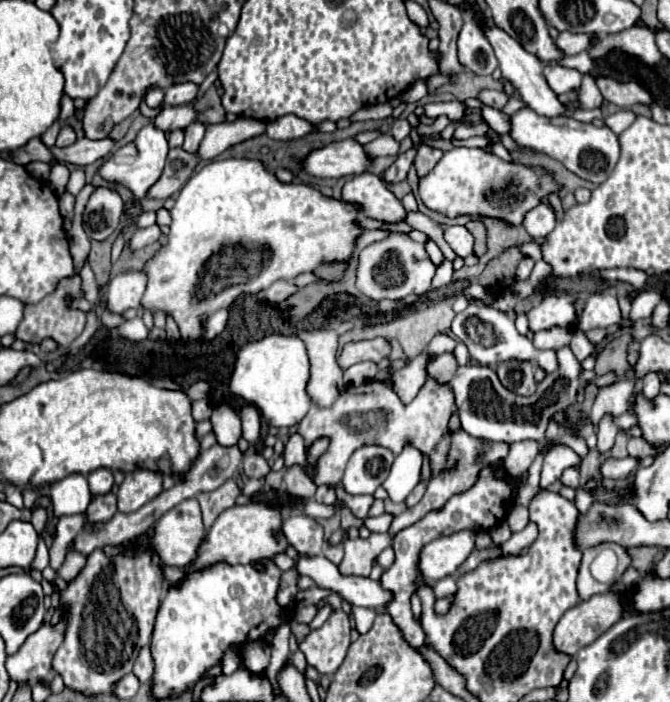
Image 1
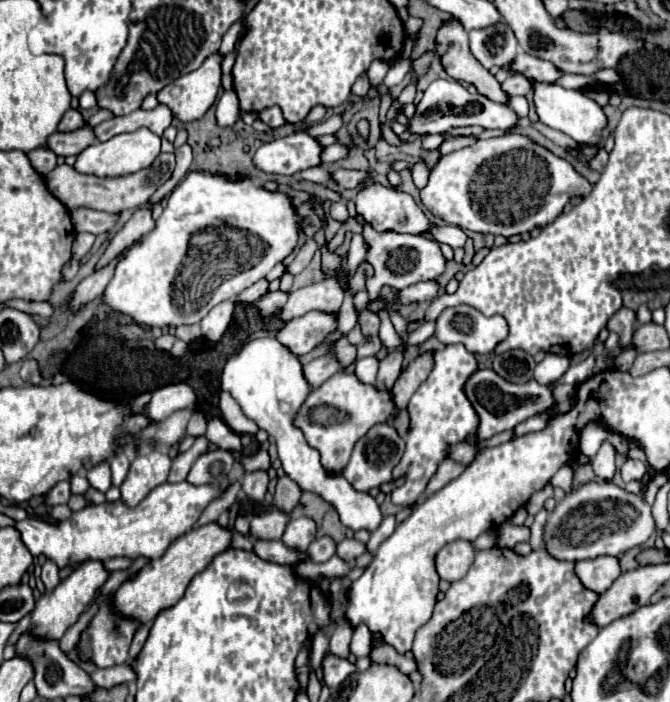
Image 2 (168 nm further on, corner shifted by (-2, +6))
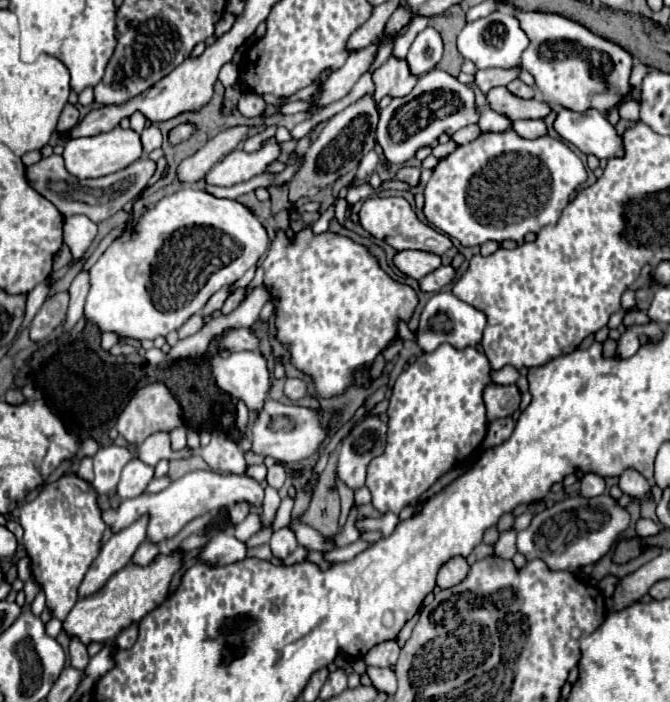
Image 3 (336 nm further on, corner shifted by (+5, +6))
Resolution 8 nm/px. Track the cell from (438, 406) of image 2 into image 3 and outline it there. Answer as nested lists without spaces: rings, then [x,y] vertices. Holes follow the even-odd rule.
[[[441,344],[435,352],[421,354],[415,364],[411,364],[395,382],[391,404],[389,404],[389,432],[387,432],[387,448],[383,456],[375,458],[367,470],[367,488],[373,494],[373,506],[379,512],[395,512],[399,514],[403,506],[417,502],[417,498],[431,488],[439,476],[455,466],[455,460],[471,454],[485,438],[485,406],[481,400],[483,388],[489,380],[489,360],[475,348],[455,350],[451,344]]]

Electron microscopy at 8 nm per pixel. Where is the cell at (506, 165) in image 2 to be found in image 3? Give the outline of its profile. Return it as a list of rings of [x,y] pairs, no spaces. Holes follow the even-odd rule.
[[[509,130],[509,132],[503,132],[503,134],[481,134],[477,140],[469,142],[469,144],[463,144],[463,146],[457,146],[455,152],[451,152],[447,158],[439,160],[439,164],[435,166],[433,170],[433,176],[425,188],[425,204],[423,204],[423,214],[425,218],[435,224],[441,232],[445,232],[447,236],[451,238],[457,238],[463,246],[481,246],[483,242],[487,240],[495,240],[495,242],[503,242],[503,240],[515,240],[515,242],[521,242],[525,238],[525,234],[529,232],[537,232],[545,226],[553,226],[557,224],[559,216],[561,216],[561,210],[567,206],[569,202],[569,196],[587,180],[587,174],[585,174],[585,166],[583,162],[579,160],[579,156],[575,152],[571,152],[561,140],[555,140],[555,138],[549,138],[549,136],[539,136],[539,138],[521,138],[517,132]]]

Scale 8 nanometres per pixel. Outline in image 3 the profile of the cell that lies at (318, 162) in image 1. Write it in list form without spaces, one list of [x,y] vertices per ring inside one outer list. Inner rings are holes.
[[[269,138],[255,152],[233,150],[209,170],[205,180],[207,184],[213,184],[213,186],[233,186],[237,182],[247,182],[253,176],[265,174],[267,168],[279,156],[281,156],[281,144],[275,138]]]

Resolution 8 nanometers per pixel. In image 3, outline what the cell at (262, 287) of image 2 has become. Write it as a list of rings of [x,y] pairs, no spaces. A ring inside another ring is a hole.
[[[225,286],[225,288],[221,288],[217,294],[213,294],[213,296],[211,296],[211,300],[207,302],[207,306],[203,308],[203,314],[205,314],[205,316],[209,316],[211,312],[221,310],[221,306],[225,304],[225,300],[227,300],[227,296],[229,296],[229,294],[231,294],[231,288],[227,288],[227,286]]]

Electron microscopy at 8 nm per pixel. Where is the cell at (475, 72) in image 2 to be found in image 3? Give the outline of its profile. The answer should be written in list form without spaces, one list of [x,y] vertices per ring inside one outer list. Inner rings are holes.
[[[505,86],[491,88],[487,92],[487,102],[489,102],[489,108],[509,116],[511,120],[519,120],[519,118],[543,118],[549,112],[549,106],[545,102],[539,102],[535,98],[521,100],[519,96],[513,96]]]

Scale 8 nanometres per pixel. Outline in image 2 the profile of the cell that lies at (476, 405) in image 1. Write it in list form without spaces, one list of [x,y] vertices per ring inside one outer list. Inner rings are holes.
[[[478,370],[468,380],[466,392],[468,392],[468,398],[472,400],[472,406],[476,408],[480,416],[478,438],[492,438],[498,432],[512,430],[518,422],[554,406],[552,392],[546,386],[540,386],[536,380],[530,380],[526,384],[512,384],[508,380],[500,380],[500,376],[496,376],[496,372],[492,370]]]

